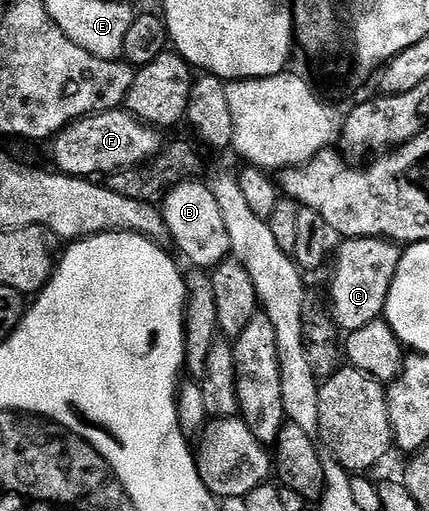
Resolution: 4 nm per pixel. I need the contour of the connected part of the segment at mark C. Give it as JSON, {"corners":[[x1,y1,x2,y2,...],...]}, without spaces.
{"corners":[[350,237,339,244,334,249,332,282,328,285,328,293,332,296,330,316,337,330,350,334,358,331,358,327,366,327,366,323,381,320,402,249,397,242,383,237]]}

